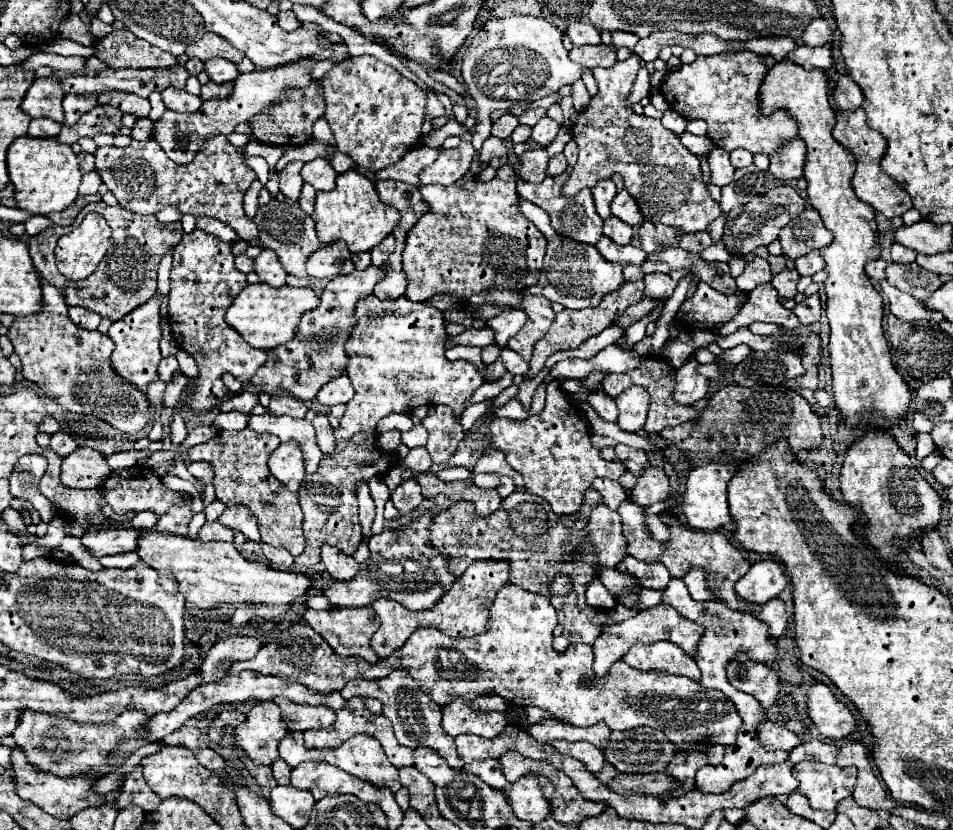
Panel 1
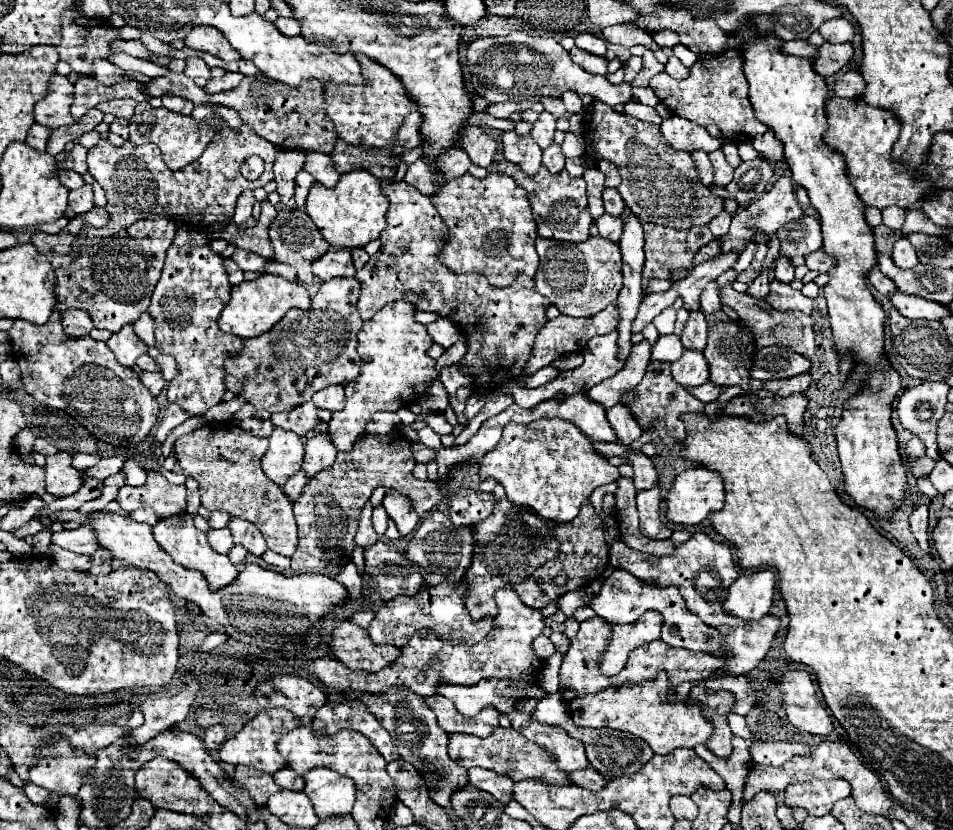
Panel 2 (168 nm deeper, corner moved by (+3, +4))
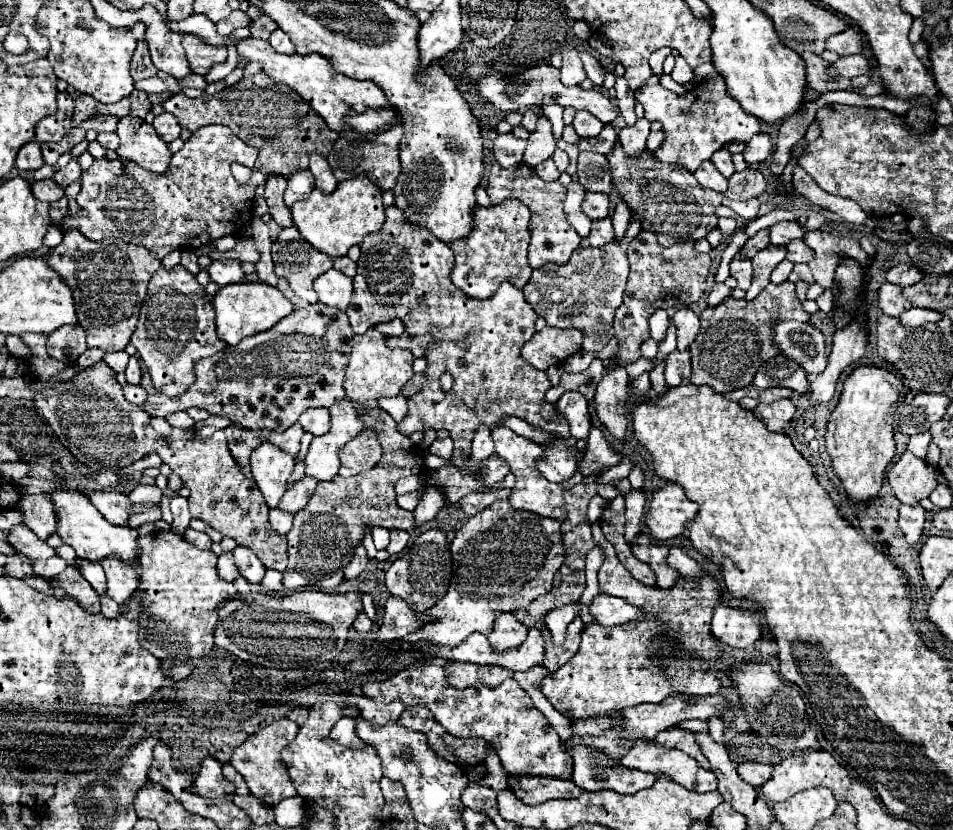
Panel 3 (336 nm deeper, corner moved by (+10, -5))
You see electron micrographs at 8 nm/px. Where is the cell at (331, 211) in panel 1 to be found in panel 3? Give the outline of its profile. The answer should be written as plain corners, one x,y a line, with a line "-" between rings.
357,175
355,179
341,181
337,189
329,195
313,189
307,199
301,199
291,205
293,223
299,233
321,253
329,255
331,259
347,255
349,247
361,245
367,233
379,231
385,223
385,209
381,203
379,187
373,187
369,179

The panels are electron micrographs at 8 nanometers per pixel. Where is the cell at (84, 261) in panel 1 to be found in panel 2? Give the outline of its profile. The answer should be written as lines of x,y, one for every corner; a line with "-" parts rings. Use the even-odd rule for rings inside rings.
240,124
236,132
228,126
220,126
220,130
216,130
216,138
212,138
204,154
196,162
176,172
164,166
162,154
156,144
136,146
126,140
124,146
116,148
108,140
100,140
94,148
88,150
88,172
104,188
104,194
108,200
104,210
108,212
110,220
101,229
92,228
92,226
84,228
76,240
74,250
78,254
78,248
84,242
102,242
105,237
112,237
118,233
118,230
138,222
140,218
148,218
152,214
166,216
166,218
182,216
180,218
182,222
199,227
201,220
205,227
216,222
232,222
238,196
244,190
256,190
264,186
266,182
274,180
272,164
276,154
278,154
278,148
272,146
268,140
256,136
254,130
246,124
-
252,154
260,156
266,162
266,170
262,178
258,178
256,182
250,182
240,174
240,164
244,162
246,156
252,156

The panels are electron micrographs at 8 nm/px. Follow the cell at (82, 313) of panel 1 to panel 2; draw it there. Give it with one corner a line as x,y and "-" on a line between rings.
76,308
62,310
62,326
64,326
64,334
70,338
84,338
94,328
92,318
88,318
88,314

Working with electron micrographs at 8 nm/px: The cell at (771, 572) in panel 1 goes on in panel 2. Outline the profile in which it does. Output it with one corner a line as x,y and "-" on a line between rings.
770,570
740,576
728,590
722,610
744,622
756,622
770,612
774,600
776,576

